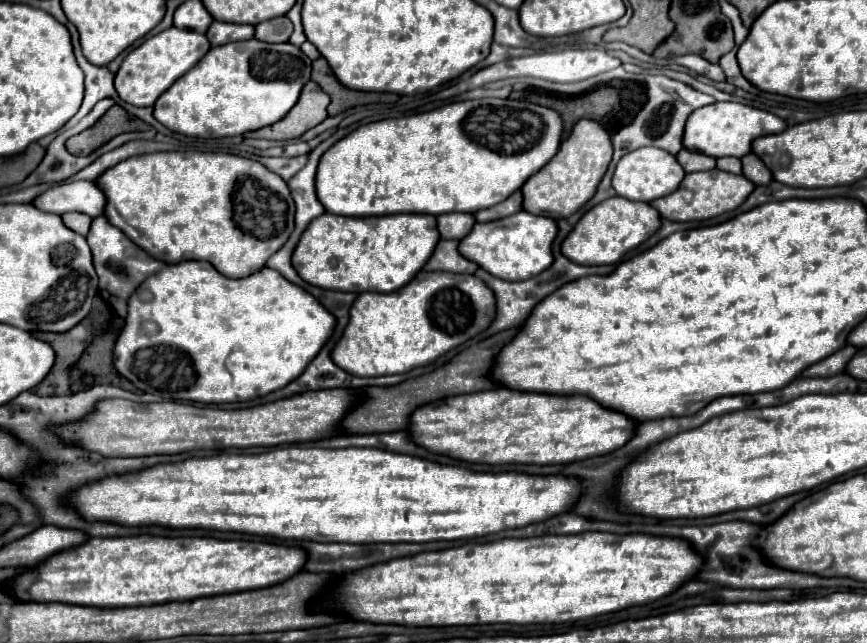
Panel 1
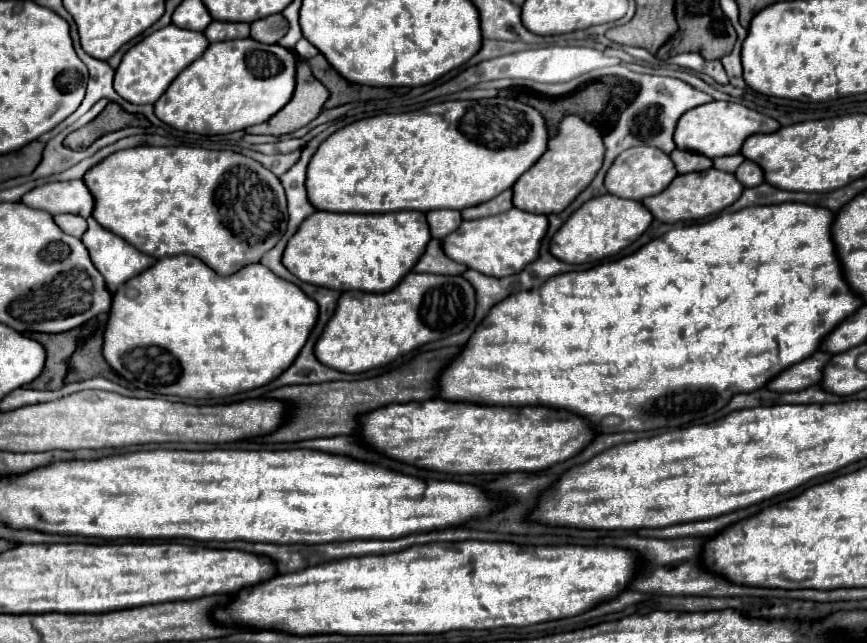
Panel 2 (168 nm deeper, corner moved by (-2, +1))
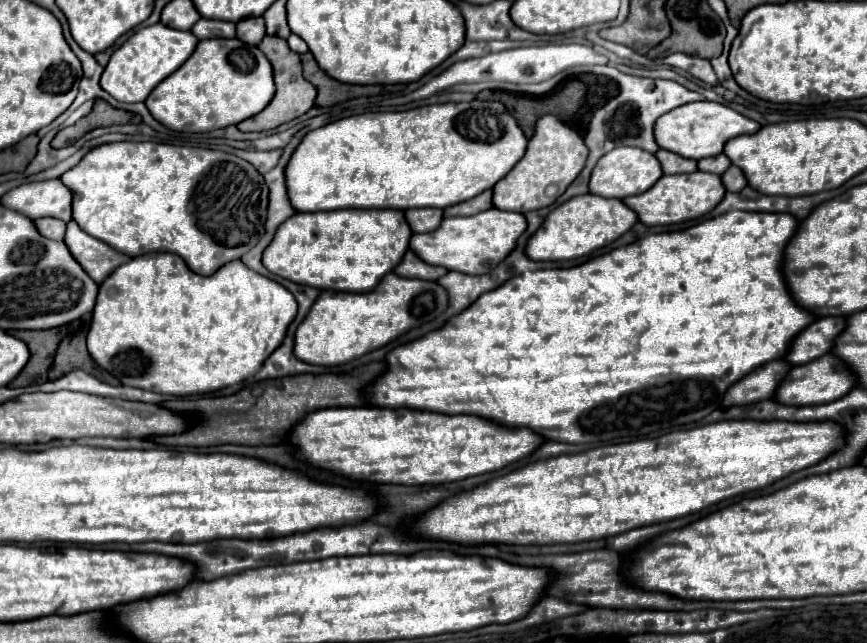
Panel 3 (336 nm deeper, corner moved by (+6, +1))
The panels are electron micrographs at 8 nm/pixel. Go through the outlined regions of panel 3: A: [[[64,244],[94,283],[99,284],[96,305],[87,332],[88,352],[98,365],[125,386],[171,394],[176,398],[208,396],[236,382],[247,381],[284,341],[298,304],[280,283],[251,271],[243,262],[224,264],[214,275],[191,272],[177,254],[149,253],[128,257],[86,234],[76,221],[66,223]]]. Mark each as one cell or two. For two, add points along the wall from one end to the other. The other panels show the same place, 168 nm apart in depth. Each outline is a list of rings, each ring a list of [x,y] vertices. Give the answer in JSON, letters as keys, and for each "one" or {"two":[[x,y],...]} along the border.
{"A":{"two":[[130,259],[114,269],[99,284]]}}

